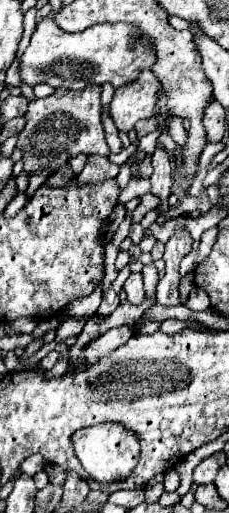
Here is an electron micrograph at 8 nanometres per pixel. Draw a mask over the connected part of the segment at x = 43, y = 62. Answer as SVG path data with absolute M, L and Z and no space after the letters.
M53 19L37 23L31 43L21 59L21 79L31 87L37 83L47 83L51 87L65 89L85 89L87 85L111 83L113 87L123 87L133 83L143 69L151 69L157 61L155 47L145 39L135 25L129 23L97 23L79 33L67 33L59 29Z

